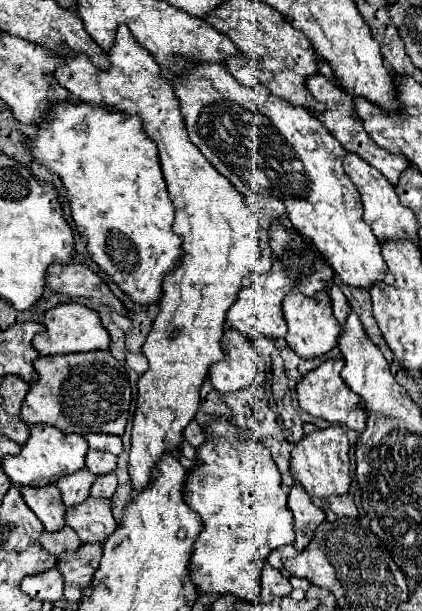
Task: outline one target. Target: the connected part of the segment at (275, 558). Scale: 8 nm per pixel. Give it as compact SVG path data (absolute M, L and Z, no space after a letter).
M288 546L288 552L284 552L282 548L280 550L274 550L270 556L268 556L268 562L276 568L276 570L282 570L282 560L284 558L292 558L294 556L294 548Z

